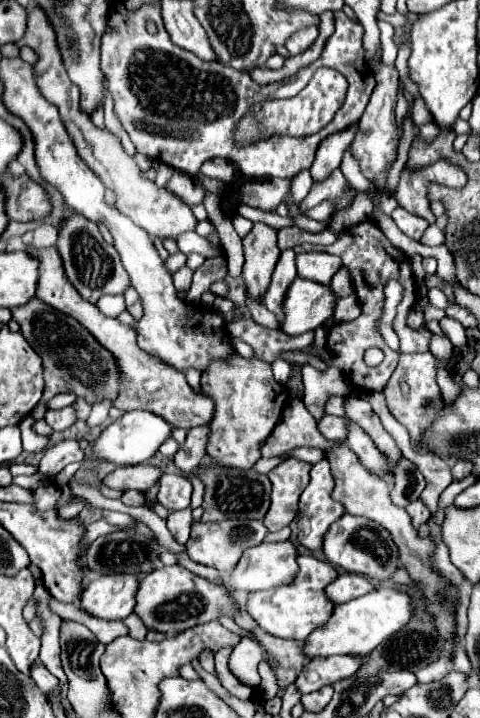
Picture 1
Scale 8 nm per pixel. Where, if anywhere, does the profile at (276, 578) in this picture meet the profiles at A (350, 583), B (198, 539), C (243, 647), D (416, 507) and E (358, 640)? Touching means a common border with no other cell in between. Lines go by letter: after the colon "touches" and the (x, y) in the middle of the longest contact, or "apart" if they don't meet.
A: apart
B: touches (242, 554)
C: apart
D: apart
E: apart

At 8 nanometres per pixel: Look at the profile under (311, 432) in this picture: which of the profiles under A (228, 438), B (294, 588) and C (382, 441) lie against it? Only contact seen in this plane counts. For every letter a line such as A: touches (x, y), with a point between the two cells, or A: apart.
A: touches (275, 425)
B: apart
C: apart

